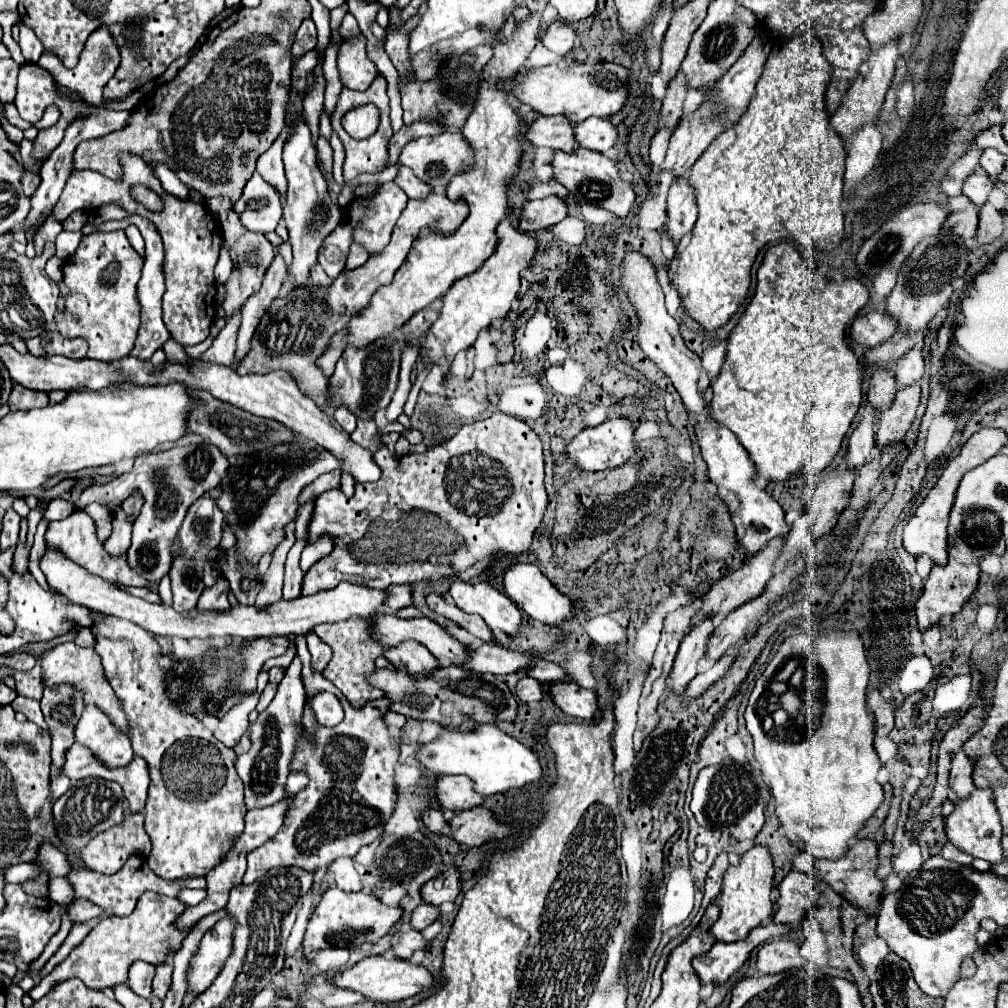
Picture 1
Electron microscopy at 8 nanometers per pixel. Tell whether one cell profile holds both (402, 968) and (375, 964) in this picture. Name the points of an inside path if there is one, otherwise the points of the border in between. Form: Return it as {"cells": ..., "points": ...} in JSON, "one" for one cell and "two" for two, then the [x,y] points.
{"cells":"one","points":[[388,964]]}

